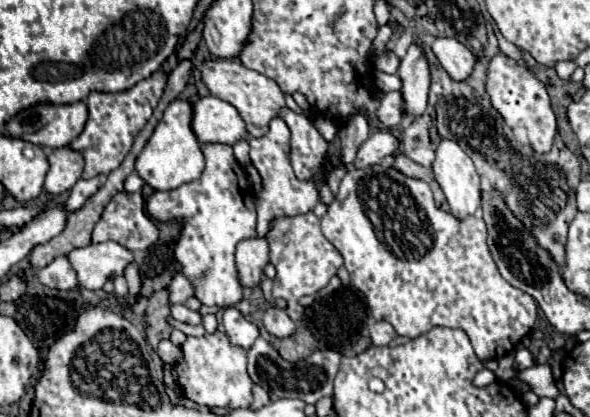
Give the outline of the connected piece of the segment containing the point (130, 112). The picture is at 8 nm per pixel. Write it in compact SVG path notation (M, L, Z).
M158 70L150 78L138 82L134 88L118 94L102 94L92 92L86 100L88 106L88 122L82 134L70 144L70 148L80 150L84 154L84 178L94 178L96 174L110 174L118 164L122 164L124 156L132 148L136 134L144 128L148 118L152 116L152 106L158 104L164 88L166 88L168 74Z

